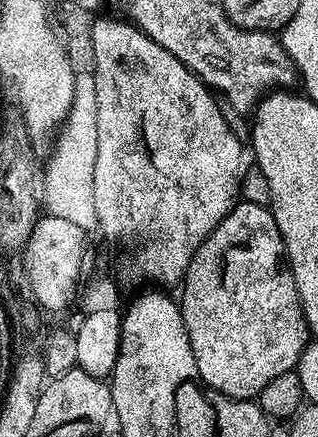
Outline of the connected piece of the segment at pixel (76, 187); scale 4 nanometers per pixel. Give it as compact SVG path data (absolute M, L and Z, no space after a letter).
M91 73L77 74L69 113L60 124L55 139L56 148L48 163L46 159L44 167L43 206L47 214L55 219L78 225L86 233L91 232L91 227L93 230L97 226L94 213L94 157L98 157L98 100L94 94L94 77Z

